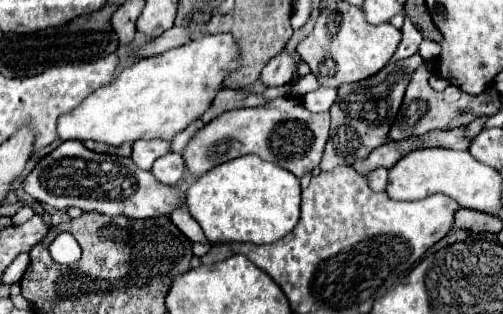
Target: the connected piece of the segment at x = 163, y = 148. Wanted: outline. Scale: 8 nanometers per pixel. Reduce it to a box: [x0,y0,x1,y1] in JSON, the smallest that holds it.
[131,139,169,169]

